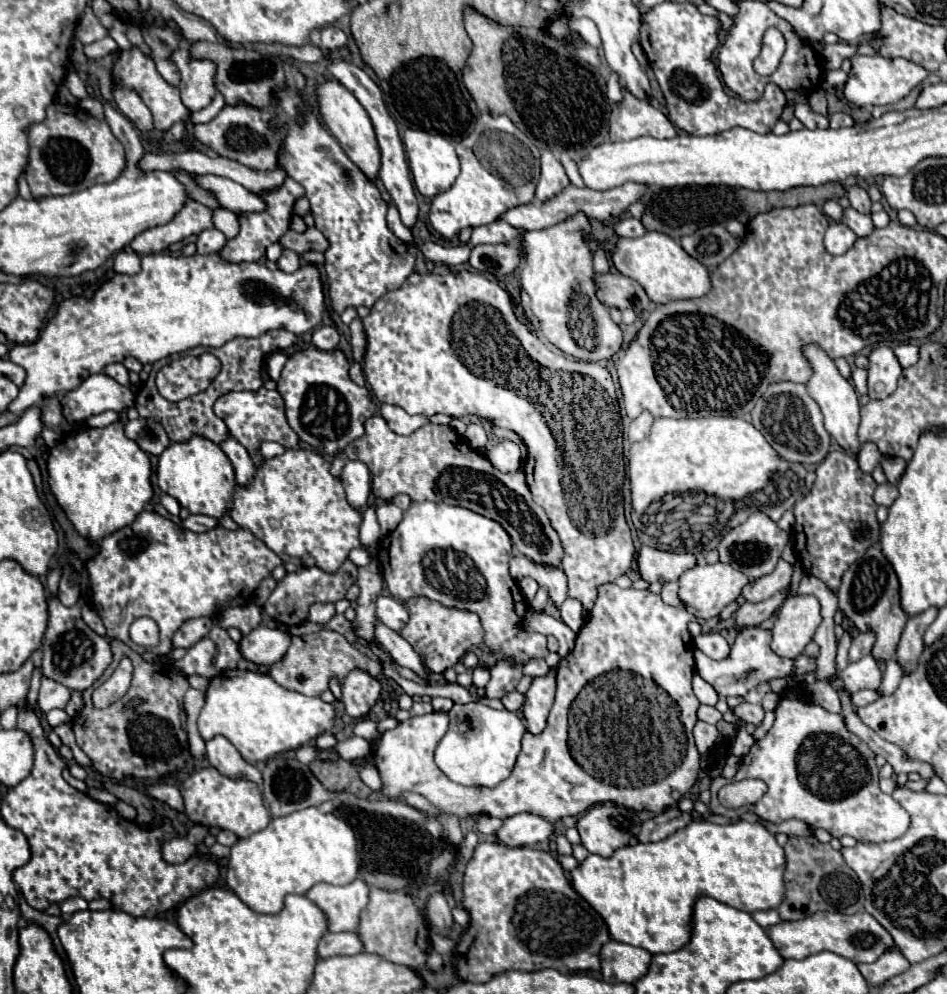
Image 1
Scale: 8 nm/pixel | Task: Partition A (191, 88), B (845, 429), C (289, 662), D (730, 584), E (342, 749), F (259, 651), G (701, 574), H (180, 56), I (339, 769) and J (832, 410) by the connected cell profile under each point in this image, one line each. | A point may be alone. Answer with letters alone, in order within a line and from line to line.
A H
B J
C
D G
E
F
I

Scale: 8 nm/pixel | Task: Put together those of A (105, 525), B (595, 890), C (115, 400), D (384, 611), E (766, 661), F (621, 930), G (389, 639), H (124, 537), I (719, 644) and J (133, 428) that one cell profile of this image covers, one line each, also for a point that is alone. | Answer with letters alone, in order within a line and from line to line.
A
B F
C
D
E
G
H
I
J

